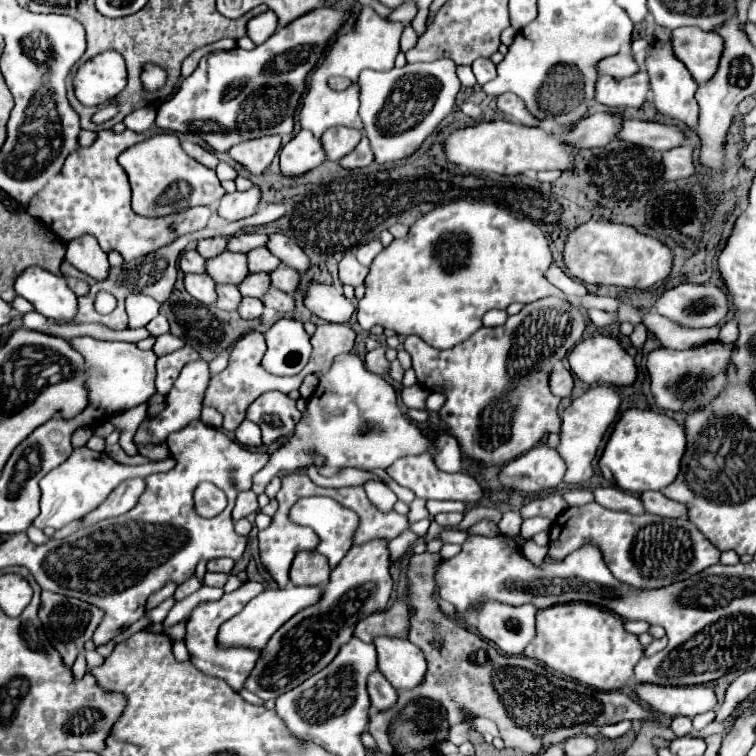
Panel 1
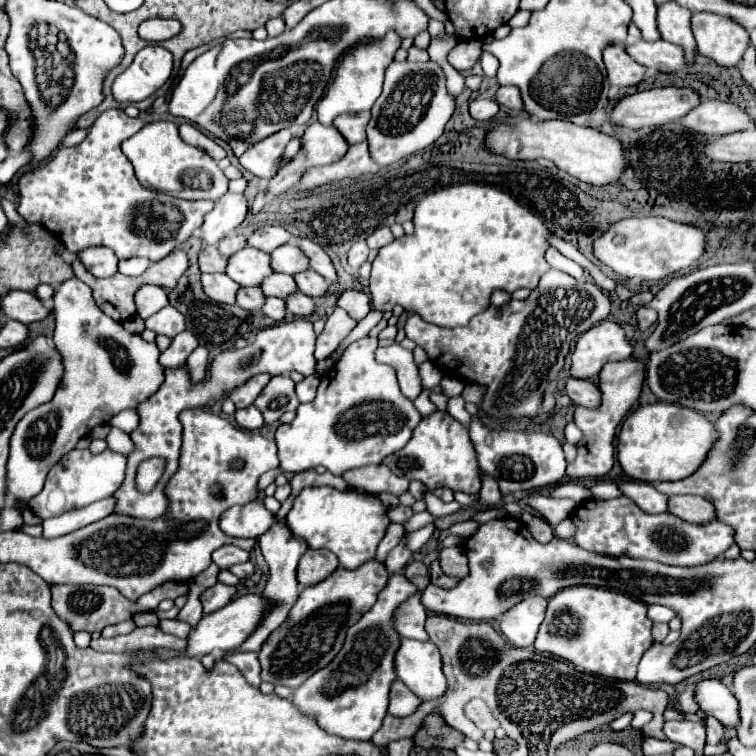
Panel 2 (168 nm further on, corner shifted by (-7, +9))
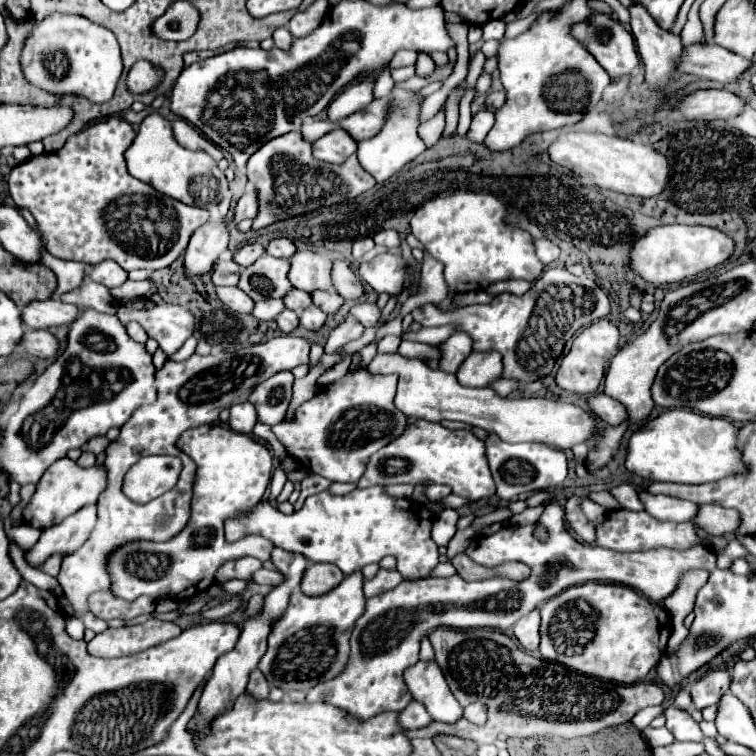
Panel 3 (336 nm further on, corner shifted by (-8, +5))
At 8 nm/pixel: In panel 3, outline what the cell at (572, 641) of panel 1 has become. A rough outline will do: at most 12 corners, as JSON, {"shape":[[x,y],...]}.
{"shape":[[584,583],[540,609],[540,653],[638,683],[668,611],[630,587]]}

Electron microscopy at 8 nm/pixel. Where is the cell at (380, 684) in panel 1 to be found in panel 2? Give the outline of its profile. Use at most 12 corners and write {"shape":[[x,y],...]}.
{"shape":[[399,679],[393,683],[389,715],[407,717],[421,705]]}

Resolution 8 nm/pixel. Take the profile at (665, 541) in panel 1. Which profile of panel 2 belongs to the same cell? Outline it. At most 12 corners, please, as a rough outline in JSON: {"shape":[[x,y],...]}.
{"shape":[[629,497],[573,513],[581,549],[683,567],[735,543],[727,523],[649,515]]}

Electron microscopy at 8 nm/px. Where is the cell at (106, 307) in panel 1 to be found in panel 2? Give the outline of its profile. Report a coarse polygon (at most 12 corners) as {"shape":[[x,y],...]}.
{"shape":[[107,247],[81,251],[95,277],[113,277],[119,259]]}

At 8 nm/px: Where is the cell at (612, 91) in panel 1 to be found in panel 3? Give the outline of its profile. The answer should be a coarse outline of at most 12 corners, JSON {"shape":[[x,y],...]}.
{"shape":[[602,13],[572,35],[612,79],[640,63],[634,37]]}

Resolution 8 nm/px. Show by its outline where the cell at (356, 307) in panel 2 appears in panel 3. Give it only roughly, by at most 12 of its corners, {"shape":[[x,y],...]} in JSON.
{"shape":[[356,303],[350,309],[364,327],[374,327],[380,309],[374,303]]}

